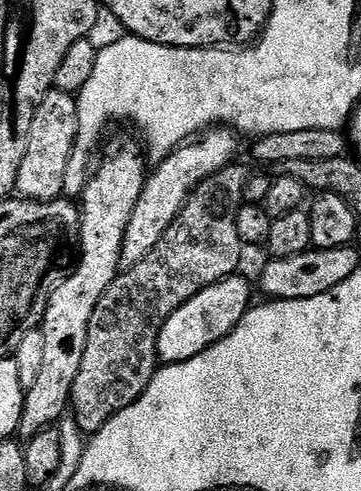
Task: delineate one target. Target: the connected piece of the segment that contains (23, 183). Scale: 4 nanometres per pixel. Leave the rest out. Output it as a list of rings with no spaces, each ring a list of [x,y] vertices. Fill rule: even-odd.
[[[55,90],[46,94],[34,114],[34,126],[30,126],[30,146],[26,159],[18,170],[16,192],[30,200],[59,200],[64,196],[66,166],[70,166],[70,154],[78,138],[77,97],[70,92]]]

